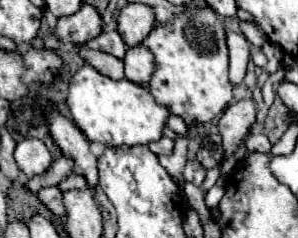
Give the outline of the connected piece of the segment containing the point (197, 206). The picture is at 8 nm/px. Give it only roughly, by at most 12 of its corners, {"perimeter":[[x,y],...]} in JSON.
{"perimeter":[[183,184],[189,206],[201,218],[209,218],[211,210],[205,206],[203,190]]}

